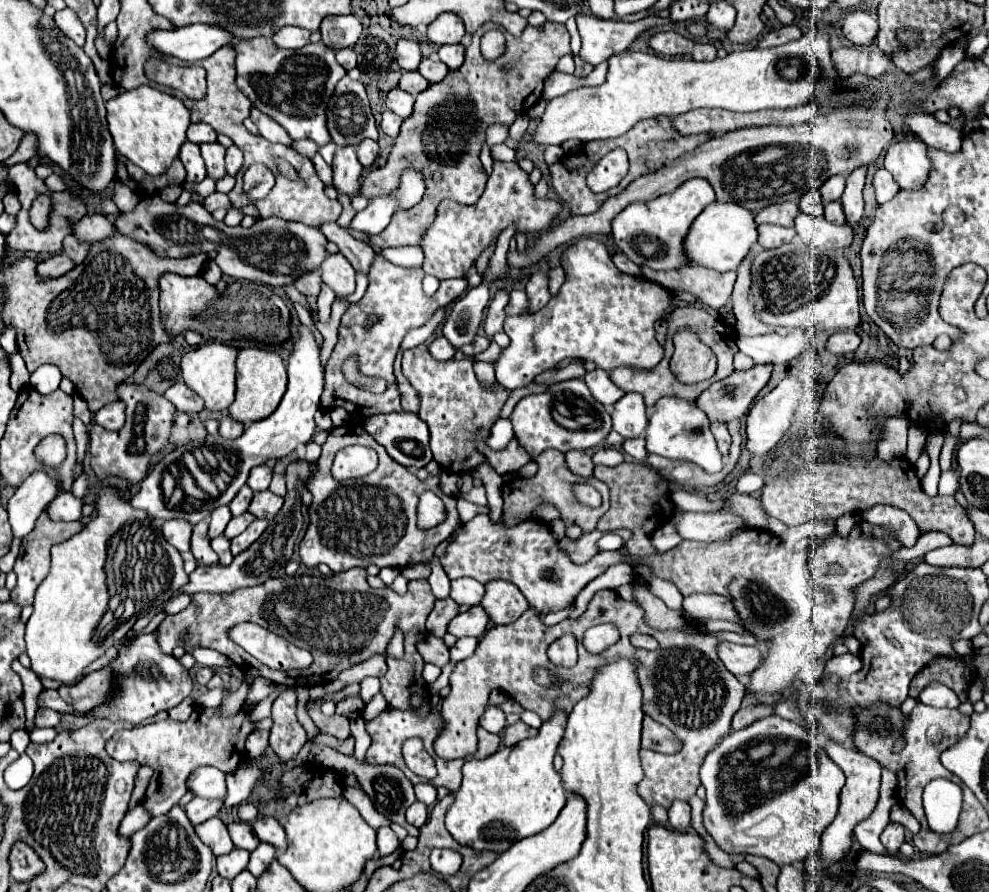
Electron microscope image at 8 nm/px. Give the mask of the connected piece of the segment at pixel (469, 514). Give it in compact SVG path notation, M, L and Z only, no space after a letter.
M457 496L457 512L459 512L459 518L463 520L463 522L469 522L473 516L477 516L477 514L489 514L489 508L487 506L477 506L477 504L473 504L473 502L467 502L467 500L463 500L461 496Z

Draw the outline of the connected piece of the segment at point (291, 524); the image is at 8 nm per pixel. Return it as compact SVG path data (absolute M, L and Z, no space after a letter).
M295 460L293 464L289 464L287 468L287 496L285 496L285 504L279 510L279 514L269 522L267 530L263 532L263 538L259 538L259 542L253 542L247 550L243 550L241 554L237 554L233 558L233 562L229 566L203 566L199 564L191 574L189 574L189 582L187 586L183 586L183 590L179 590L179 594L197 594L197 592L231 592L237 588L247 588L247 586L257 586L261 582L265 582L267 578L277 578L277 572L287 566L287 562L291 560L291 554L295 552L301 536L303 536L303 510L301 510L301 498L297 494L297 480L301 478L303 482L307 482L307 478L311 476L311 470L315 470L315 464L307 464L303 460Z

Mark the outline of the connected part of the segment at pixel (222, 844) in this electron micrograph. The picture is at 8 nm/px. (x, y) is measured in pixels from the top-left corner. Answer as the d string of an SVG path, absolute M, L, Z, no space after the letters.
M211 818L199 826L195 826L195 832L197 836L201 838L203 844L207 844L215 856L223 856L223 854L229 854L235 846L229 838L229 830L225 826L225 822L221 818Z

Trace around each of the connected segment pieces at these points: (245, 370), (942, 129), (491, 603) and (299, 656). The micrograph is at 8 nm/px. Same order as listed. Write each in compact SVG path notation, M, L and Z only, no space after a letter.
M249 346L239 351L237 356L237 392L227 414L241 424L251 424L255 420L267 418L279 406L287 386L287 370L279 354L258 346Z
M913 114L905 118L909 130L917 134L927 146L933 146L937 150L945 150L949 154L957 154L963 144L963 134L949 124L937 122L929 114Z
M491 580L485 590L481 606L495 624L511 624L529 608L523 594L507 580Z
M237 624L231 628L231 638L245 648L251 656L255 656L261 664L277 670L291 670L291 668L307 668L313 662L311 652L297 648L295 644L271 634L269 630L259 628L261 634L255 634L259 626L255 624Z

